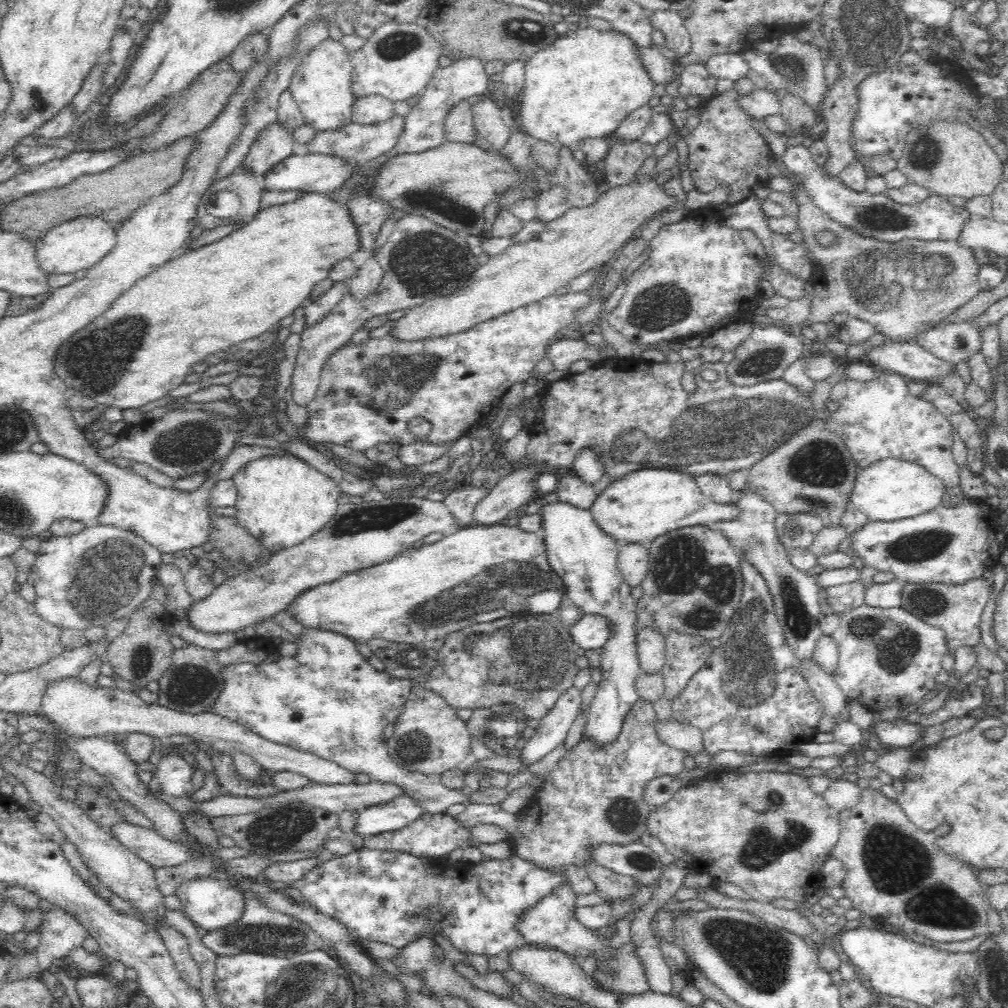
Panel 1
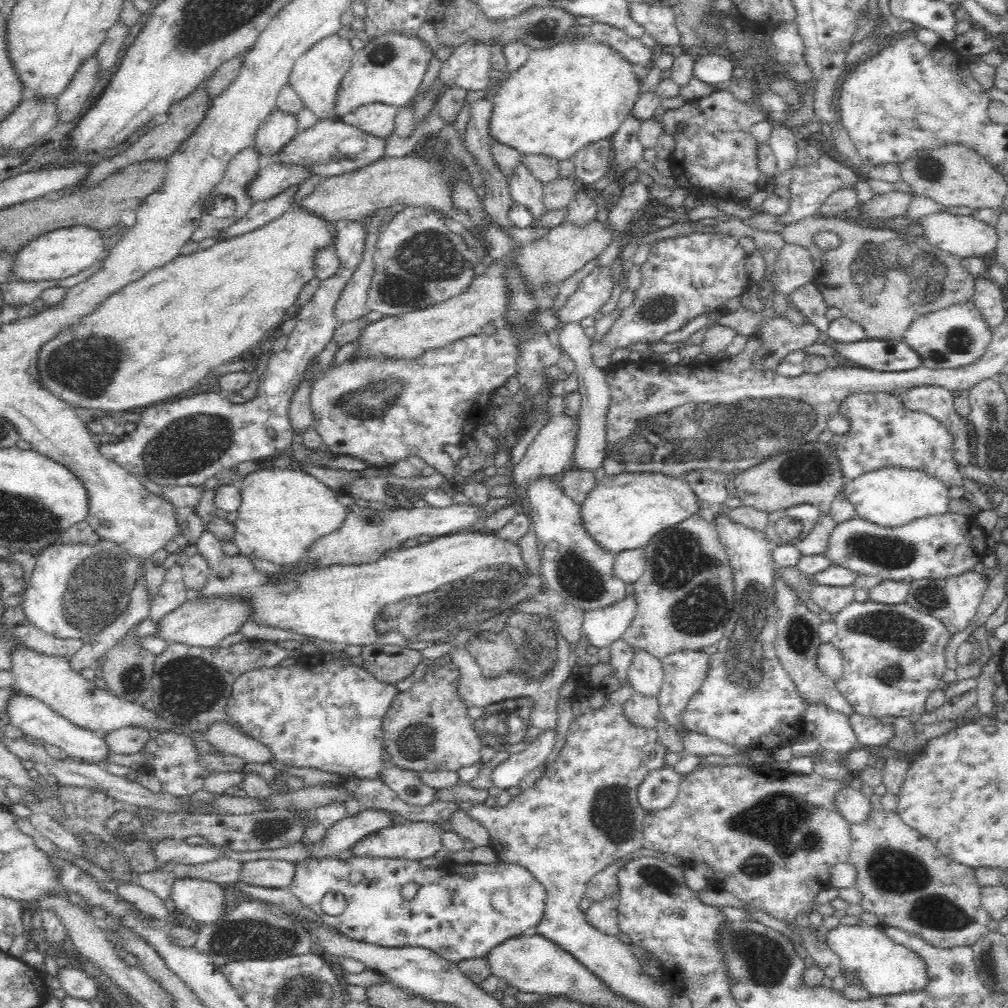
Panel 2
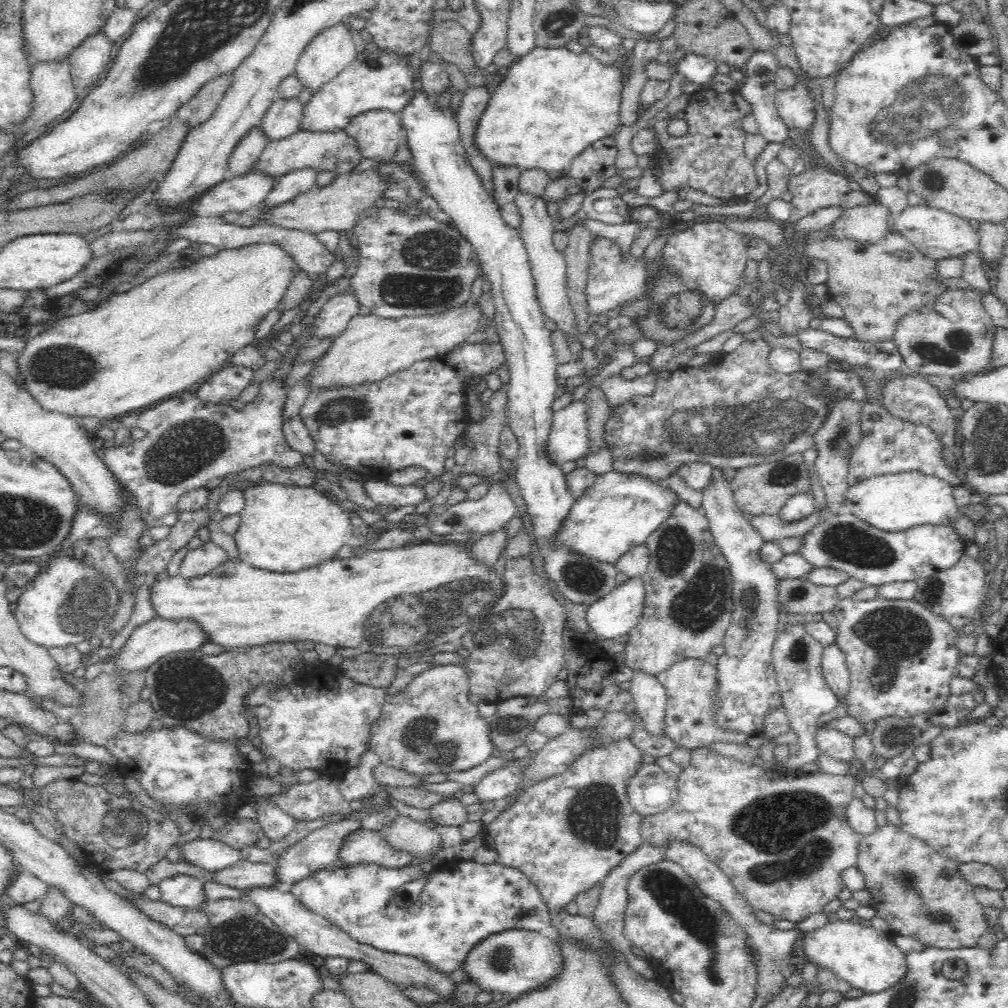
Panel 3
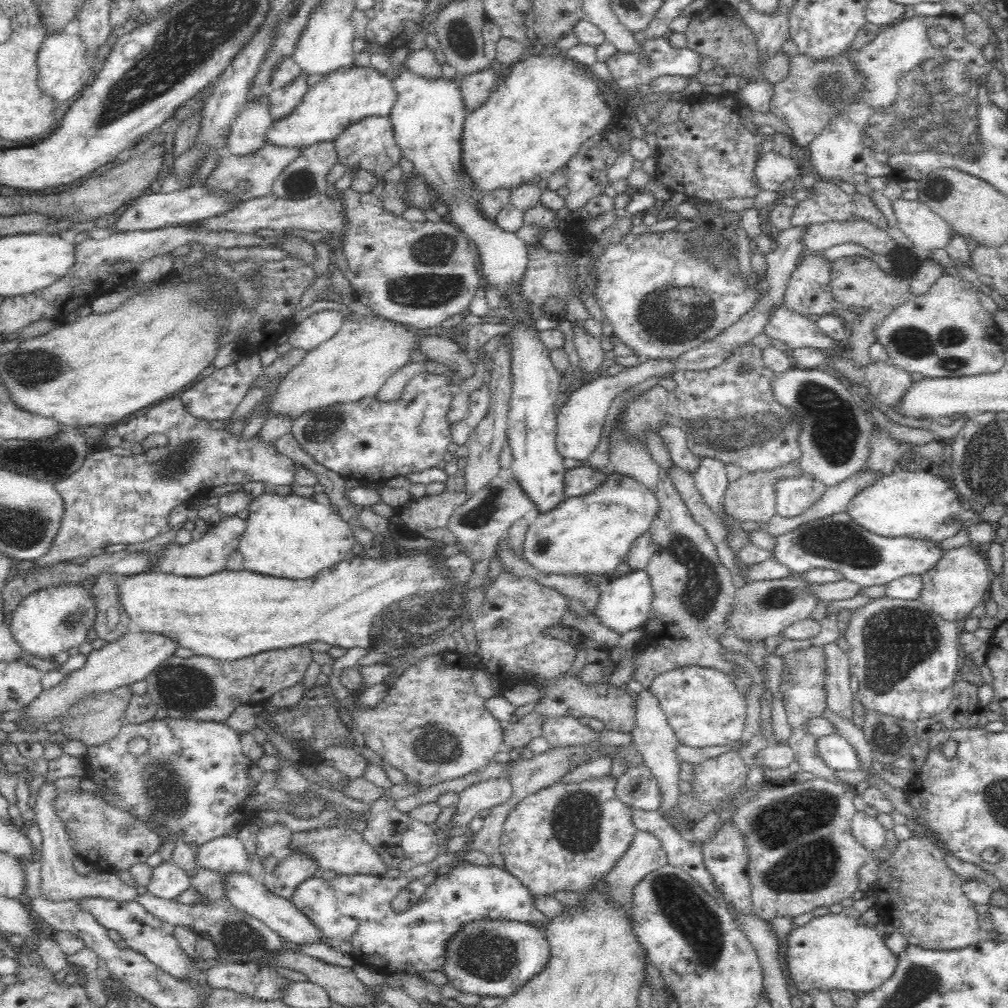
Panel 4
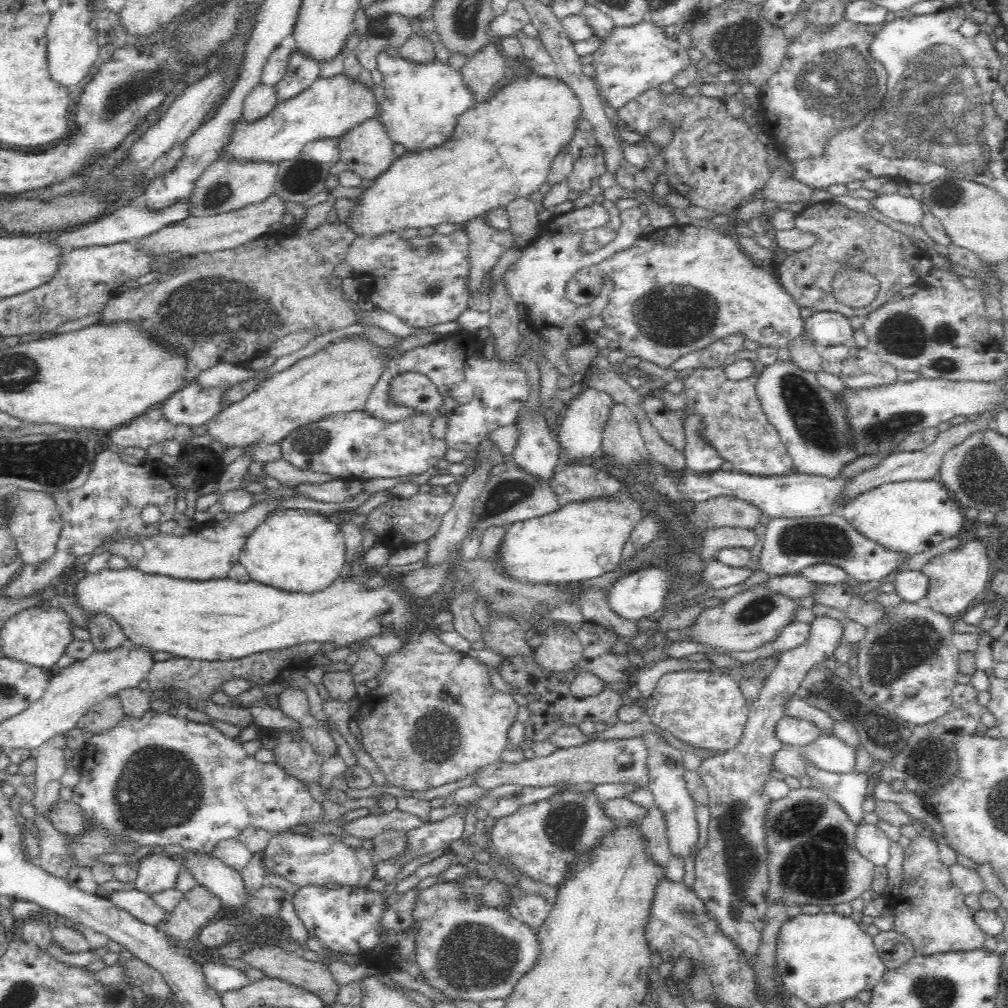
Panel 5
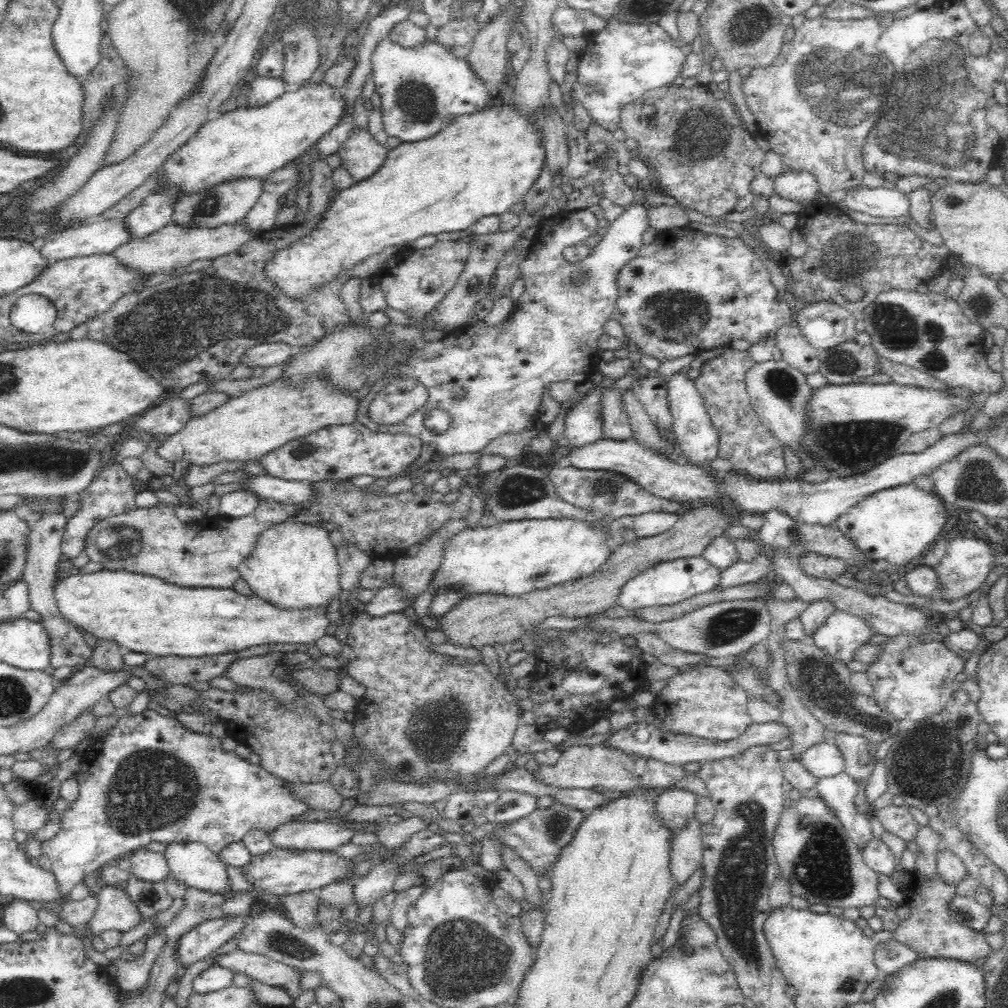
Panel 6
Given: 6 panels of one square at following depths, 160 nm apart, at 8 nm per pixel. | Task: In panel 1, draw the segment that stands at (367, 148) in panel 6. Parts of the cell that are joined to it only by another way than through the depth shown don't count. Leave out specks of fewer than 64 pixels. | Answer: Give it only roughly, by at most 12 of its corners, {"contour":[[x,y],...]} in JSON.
{"contour":[[382,95],[355,98],[354,123],[377,123],[394,113]]}

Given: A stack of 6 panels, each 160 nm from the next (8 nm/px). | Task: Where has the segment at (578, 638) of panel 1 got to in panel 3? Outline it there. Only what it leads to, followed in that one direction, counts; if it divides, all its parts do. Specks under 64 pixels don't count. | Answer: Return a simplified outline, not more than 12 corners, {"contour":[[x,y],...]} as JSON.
{"contour":[[640,577],[588,606],[589,636],[627,635],[641,617]]}

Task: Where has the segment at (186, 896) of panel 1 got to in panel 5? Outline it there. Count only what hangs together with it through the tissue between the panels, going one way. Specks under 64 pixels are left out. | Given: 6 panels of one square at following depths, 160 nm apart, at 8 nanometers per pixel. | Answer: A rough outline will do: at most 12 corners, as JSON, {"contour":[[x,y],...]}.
{"contour":[[148,854],[135,888],[160,894],[176,888],[177,859]]}

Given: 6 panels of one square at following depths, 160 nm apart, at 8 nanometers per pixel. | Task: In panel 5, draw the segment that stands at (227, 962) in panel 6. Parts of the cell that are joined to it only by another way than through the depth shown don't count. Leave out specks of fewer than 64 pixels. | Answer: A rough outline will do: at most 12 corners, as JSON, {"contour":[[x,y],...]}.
{"contour":[[276,944],[248,947],[240,958],[268,978],[308,989],[327,1006],[340,984],[323,961]]}

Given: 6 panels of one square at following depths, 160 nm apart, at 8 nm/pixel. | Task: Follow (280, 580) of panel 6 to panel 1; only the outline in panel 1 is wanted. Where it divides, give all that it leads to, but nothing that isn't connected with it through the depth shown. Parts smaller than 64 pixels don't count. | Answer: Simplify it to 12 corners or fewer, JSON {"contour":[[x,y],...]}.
{"contour":[[274,453],[231,480],[235,517],[273,552],[334,516],[330,475]]}

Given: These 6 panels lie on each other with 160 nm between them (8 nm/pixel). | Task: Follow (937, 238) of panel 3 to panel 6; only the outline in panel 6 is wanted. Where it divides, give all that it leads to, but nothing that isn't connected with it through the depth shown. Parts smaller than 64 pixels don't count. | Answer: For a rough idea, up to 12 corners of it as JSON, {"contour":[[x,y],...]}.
{"contour":[[895,185],[848,189],[843,209],[871,217],[910,213],[907,195]]}

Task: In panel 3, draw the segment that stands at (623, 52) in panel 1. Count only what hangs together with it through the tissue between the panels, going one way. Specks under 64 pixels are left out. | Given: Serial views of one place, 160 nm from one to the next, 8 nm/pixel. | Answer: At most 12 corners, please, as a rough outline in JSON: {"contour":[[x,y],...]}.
{"contour":[[538,47],[476,128],[492,164],[568,173],[619,129],[624,67]]}

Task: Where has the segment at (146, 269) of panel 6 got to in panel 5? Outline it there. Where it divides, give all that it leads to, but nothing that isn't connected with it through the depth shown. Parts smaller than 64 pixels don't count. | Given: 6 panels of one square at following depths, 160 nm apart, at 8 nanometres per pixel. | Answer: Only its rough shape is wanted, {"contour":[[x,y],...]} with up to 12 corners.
{"contour":[[272,193],[240,210],[190,216],[143,237],[163,256],[234,249],[288,214]]}

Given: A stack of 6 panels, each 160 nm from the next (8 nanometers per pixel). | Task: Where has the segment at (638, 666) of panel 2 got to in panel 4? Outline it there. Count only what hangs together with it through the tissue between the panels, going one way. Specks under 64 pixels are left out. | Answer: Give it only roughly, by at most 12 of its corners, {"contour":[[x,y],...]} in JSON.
{"contour":[[638,692],[633,745],[662,787],[659,813],[680,794],[679,742],[660,700]]}

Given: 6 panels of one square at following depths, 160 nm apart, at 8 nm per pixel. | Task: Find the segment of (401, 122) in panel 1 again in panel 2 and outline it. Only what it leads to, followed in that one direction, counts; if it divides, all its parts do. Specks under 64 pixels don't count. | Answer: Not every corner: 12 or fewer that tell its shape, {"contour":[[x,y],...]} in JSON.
{"contour":[[343,120],[298,131],[278,161],[326,178],[384,156],[386,137]]}

